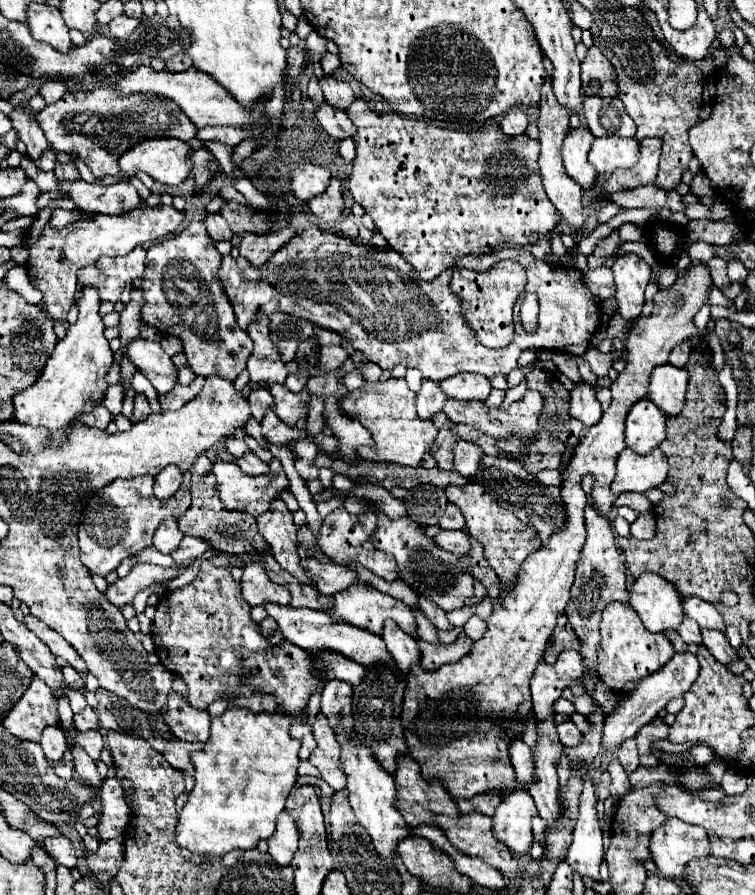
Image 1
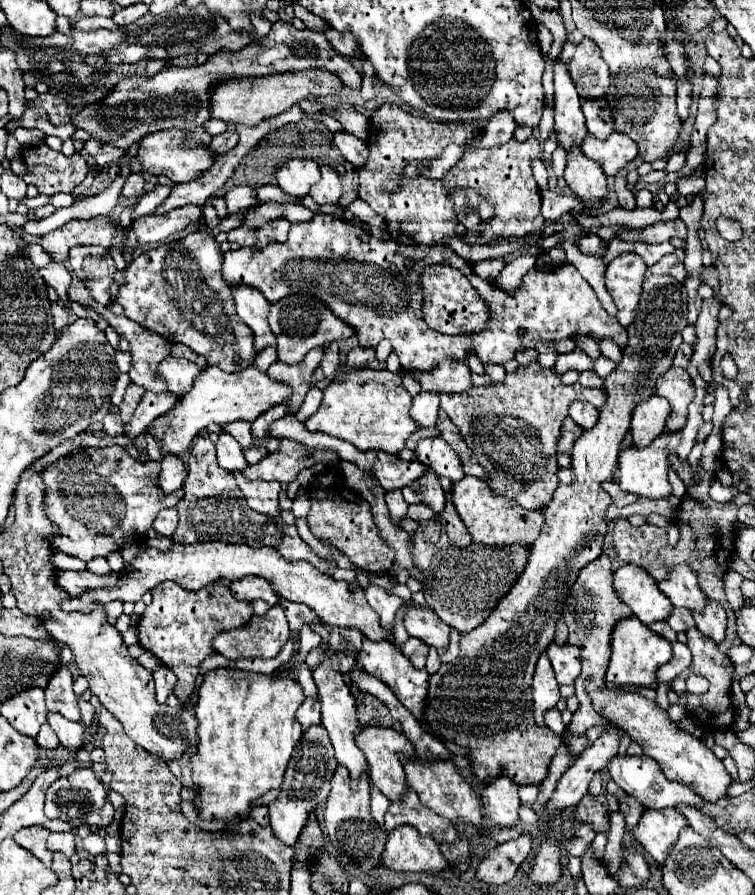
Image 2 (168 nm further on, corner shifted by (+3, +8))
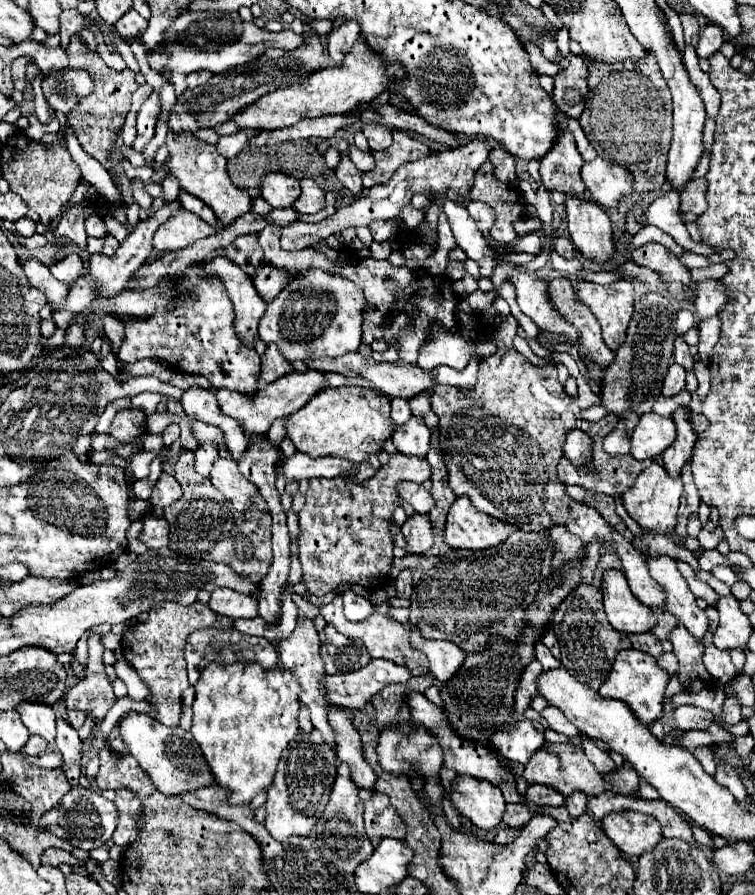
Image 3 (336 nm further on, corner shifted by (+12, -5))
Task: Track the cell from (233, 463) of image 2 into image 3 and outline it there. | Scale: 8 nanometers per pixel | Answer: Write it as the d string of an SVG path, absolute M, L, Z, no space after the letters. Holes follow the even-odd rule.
M201 442L195 450L195 470L203 476L209 476L213 462L217 460L219 452L217 452L217 444L213 442Z

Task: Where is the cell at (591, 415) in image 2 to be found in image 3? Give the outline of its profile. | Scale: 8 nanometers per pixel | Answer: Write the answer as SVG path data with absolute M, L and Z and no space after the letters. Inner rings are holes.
M577 428L571 430L565 442L565 456L577 468L589 468L591 466L591 438L583 430L577 430Z

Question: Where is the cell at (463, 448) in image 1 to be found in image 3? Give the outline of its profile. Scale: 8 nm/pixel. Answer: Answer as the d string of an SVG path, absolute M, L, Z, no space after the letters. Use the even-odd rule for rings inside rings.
M393 454L387 466L381 466L377 474L365 482L353 484L345 476L337 478L313 478L307 490L307 502L299 512L299 560L303 566L303 580L313 596L325 596L333 592L341 582L359 584L365 588L379 586L387 582L391 564L393 564L393 538L391 538L391 520L393 510L401 504L401 496L397 494L397 482L409 480L423 484L431 476L431 466L425 458Z

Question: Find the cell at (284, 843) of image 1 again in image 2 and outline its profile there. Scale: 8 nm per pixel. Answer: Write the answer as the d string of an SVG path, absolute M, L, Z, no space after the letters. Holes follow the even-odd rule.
M314 725L308 731L304 731L302 739L298 741L288 771L284 775L282 793L268 805L270 809L270 827L274 829L274 837L278 837L284 845L294 845L302 827L306 825L308 813L318 807L318 803L324 803L330 793L330 779L336 771L338 763L334 759L334 749L330 743L330 737L322 725Z

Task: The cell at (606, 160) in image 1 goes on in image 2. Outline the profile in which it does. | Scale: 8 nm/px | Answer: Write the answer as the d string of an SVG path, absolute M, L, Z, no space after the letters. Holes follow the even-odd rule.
M612 133L608 139L586 137L582 151L588 159L600 163L606 175L616 175L628 161L638 155L638 145L626 133Z

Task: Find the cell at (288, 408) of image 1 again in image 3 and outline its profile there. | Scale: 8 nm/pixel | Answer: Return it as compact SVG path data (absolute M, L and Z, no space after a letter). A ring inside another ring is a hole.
M267 346L261 360L263 360L261 362L261 378L265 382L273 382L273 380L293 372L293 366L283 358L283 354L279 352L277 346Z

